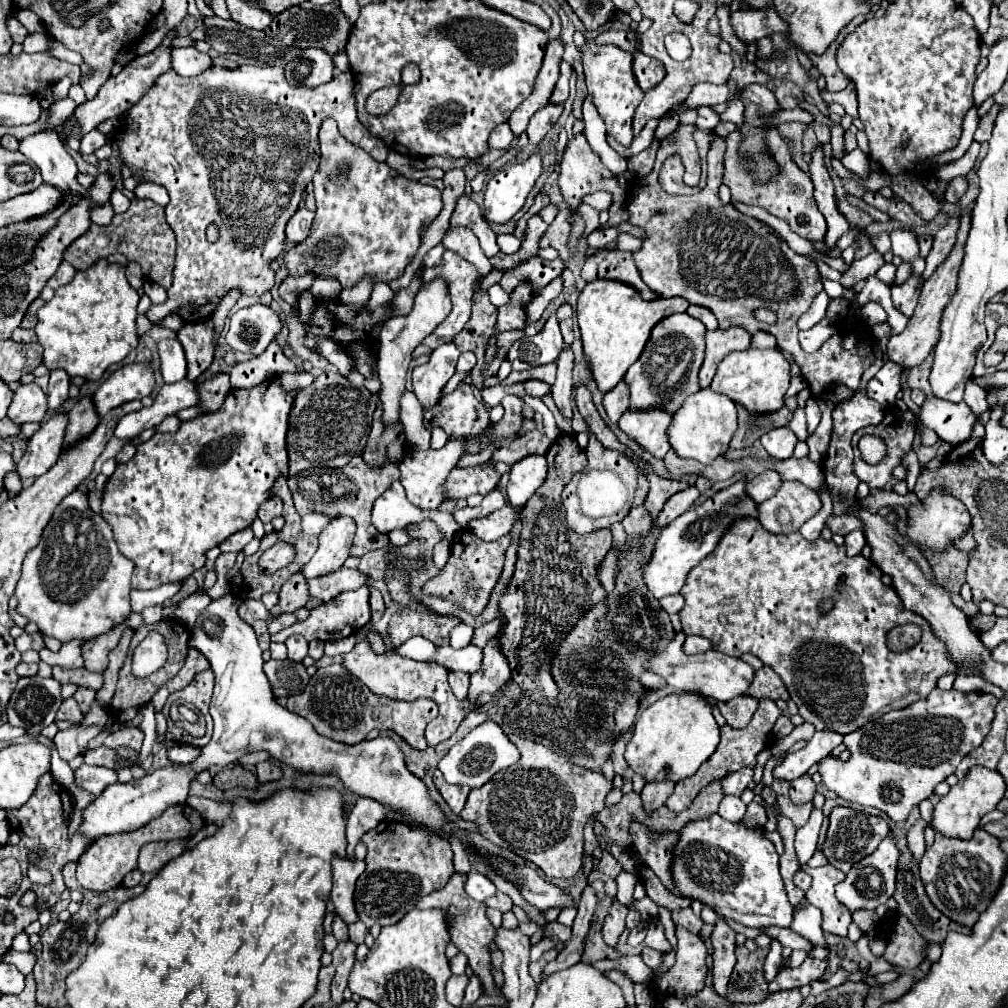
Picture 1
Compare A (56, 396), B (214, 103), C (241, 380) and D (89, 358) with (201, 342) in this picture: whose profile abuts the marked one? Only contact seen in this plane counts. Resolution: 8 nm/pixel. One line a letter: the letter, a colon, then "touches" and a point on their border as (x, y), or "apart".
A: apart
B: touches (198, 320)
C: apart
D: apart

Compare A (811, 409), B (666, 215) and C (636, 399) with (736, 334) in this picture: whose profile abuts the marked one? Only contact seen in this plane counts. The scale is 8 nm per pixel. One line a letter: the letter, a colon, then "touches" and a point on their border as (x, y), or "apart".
A: apart
B: touches (736, 325)
C: touches (702, 360)

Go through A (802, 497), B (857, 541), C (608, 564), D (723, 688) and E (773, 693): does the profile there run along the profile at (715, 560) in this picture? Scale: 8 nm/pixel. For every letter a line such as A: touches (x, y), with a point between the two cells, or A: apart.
A: touches (774, 532)
B: touches (850, 556)
C: apart
D: touches (726, 654)
E: touches (780, 677)

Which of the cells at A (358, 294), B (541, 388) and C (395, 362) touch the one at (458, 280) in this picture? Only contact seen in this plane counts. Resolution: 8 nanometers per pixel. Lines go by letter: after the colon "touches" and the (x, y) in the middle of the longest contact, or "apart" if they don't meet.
A: apart
B: apart
C: touches (448, 295)

